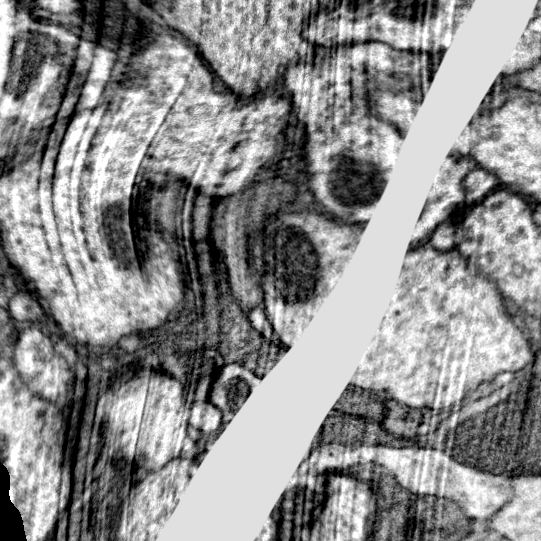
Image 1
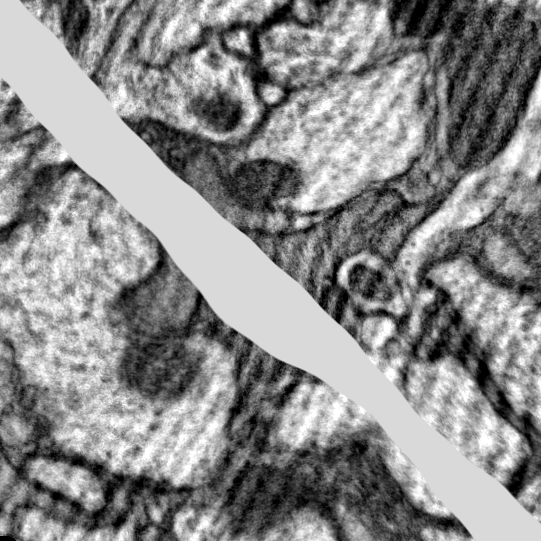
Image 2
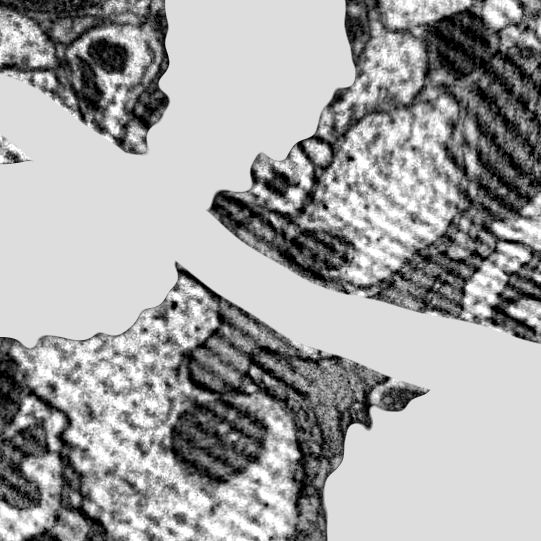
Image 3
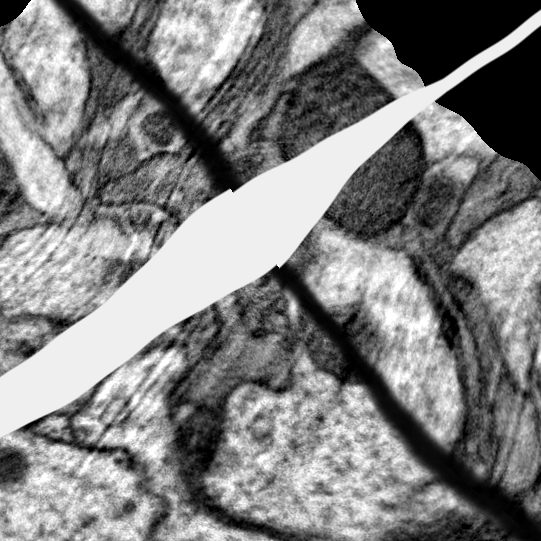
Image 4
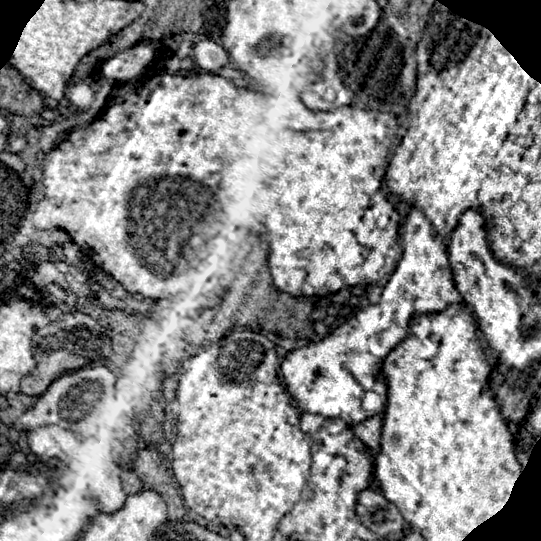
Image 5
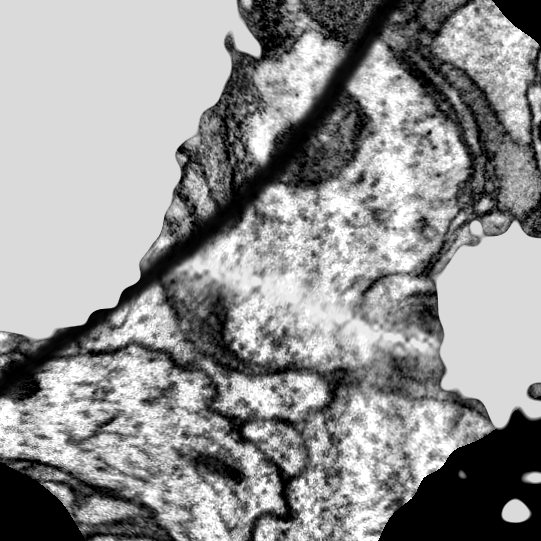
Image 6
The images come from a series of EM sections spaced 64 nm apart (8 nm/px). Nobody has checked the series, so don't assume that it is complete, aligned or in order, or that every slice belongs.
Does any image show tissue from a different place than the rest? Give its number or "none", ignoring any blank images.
none

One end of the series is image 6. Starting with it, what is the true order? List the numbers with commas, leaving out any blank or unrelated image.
6, 4, 5, 3, 2, 1

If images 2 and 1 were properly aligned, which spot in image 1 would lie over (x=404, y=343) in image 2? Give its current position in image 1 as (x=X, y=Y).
(x=204, y=441)

